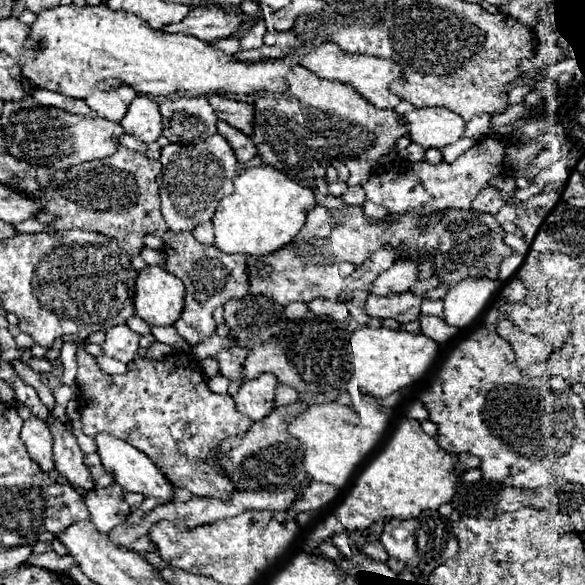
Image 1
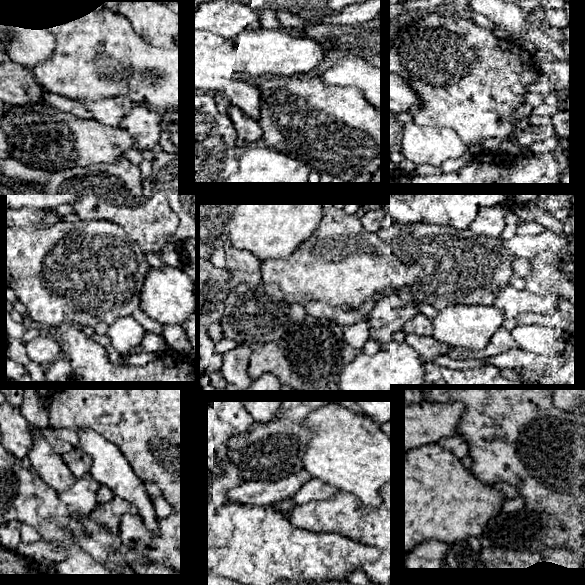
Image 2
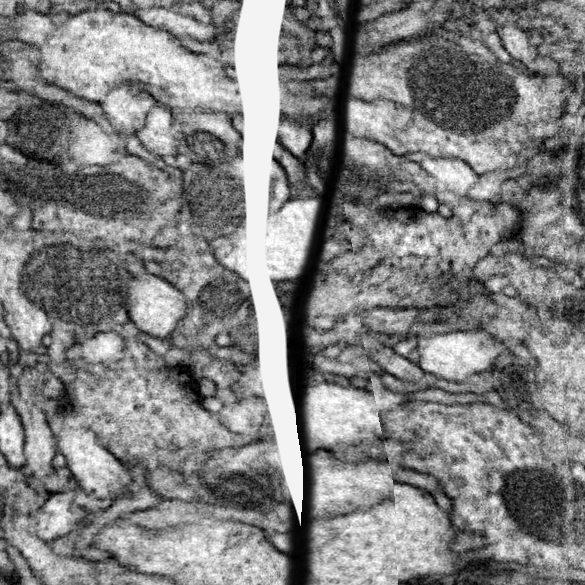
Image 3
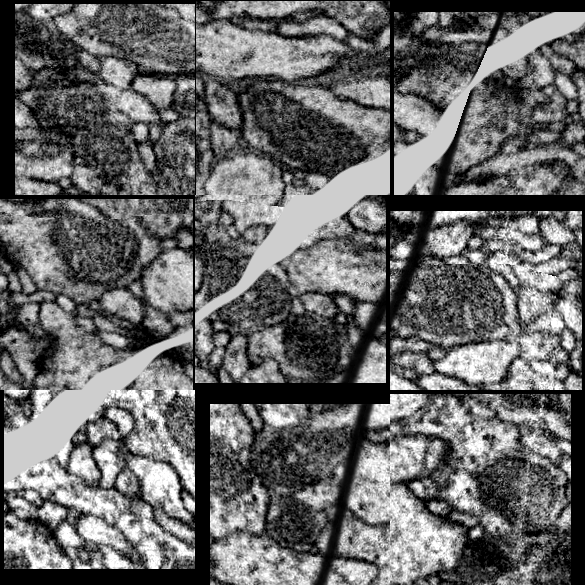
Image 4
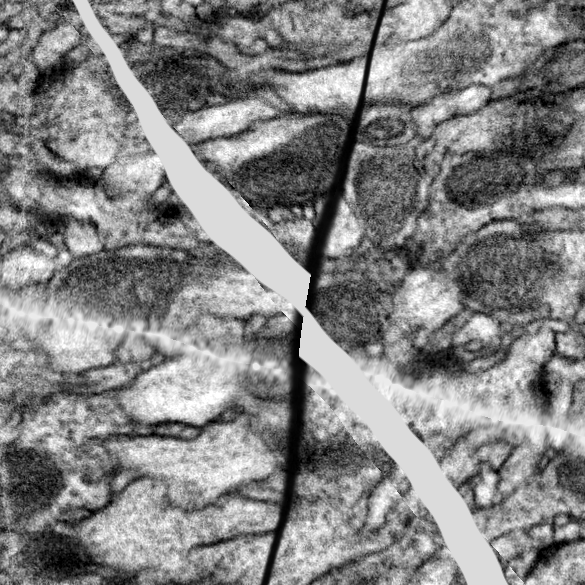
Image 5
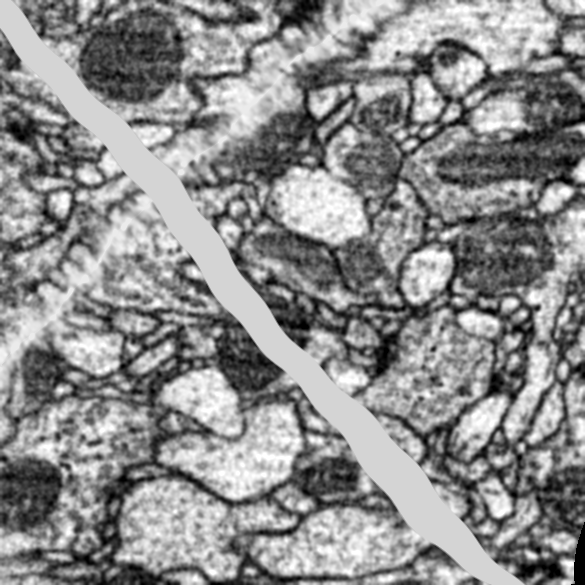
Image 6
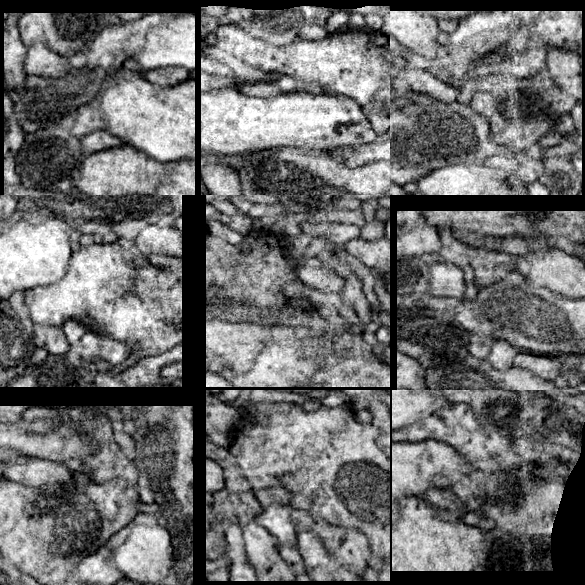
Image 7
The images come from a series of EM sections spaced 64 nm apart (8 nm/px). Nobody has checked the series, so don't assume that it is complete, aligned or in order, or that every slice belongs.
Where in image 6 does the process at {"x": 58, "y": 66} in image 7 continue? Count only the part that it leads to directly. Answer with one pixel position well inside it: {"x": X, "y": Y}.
{"x": 346, "y": 379}

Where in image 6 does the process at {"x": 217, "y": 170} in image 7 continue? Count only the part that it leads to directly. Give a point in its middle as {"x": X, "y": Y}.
{"x": 321, "y": 101}

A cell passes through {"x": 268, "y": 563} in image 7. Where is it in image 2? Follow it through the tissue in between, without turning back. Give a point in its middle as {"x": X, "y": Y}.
{"x": 52, "y": 469}

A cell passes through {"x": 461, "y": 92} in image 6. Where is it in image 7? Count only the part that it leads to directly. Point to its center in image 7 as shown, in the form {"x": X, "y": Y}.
{"x": 501, "y": 355}

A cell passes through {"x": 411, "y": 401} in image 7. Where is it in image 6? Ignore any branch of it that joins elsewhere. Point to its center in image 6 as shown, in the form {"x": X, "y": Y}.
{"x": 204, "y": 394}

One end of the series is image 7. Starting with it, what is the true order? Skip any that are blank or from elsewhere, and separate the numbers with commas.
7, 4, 5, 2, 1, 3, 6

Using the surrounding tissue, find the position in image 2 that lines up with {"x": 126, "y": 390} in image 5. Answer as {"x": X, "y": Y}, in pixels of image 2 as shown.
{"x": 428, "y": 365}

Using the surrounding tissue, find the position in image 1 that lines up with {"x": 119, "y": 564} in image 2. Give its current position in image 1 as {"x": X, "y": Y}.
{"x": 164, "y": 579}

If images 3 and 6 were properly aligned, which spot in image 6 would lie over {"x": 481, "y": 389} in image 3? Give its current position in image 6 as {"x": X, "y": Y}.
{"x": 68, "y": 384}

